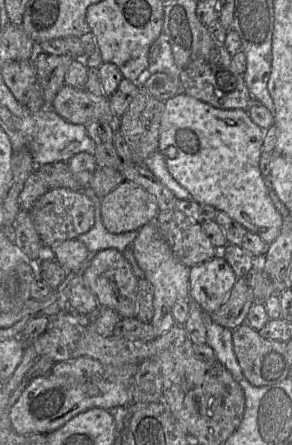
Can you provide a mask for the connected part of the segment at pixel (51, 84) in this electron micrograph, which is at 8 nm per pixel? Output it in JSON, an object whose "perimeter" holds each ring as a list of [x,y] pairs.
{"perimeter":[[[39,50],[32,58],[37,82],[43,89],[47,106],[51,106],[59,90],[66,85],[65,74],[74,57],[71,55],[53,55]]]}

